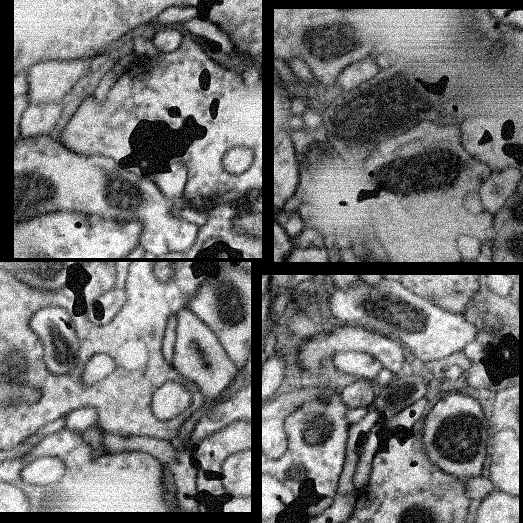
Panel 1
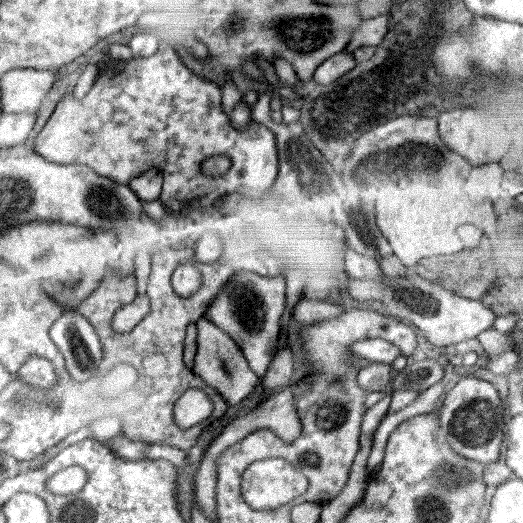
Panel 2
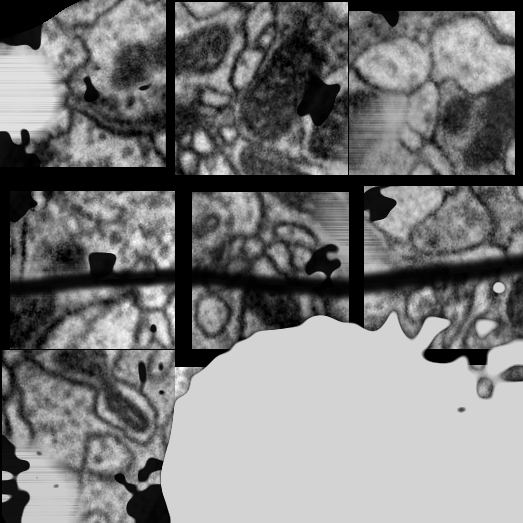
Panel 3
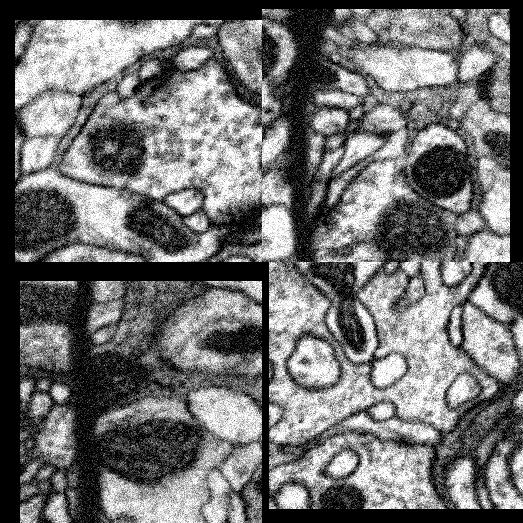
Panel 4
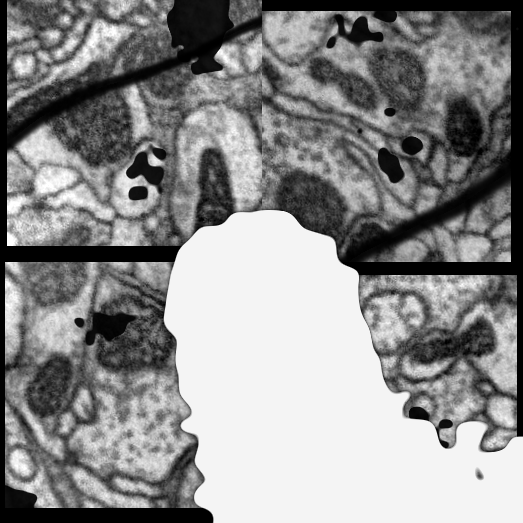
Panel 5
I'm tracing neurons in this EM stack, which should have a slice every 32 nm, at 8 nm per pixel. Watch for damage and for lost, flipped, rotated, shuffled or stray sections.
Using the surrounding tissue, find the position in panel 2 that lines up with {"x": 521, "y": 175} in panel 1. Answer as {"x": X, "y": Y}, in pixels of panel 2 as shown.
{"x": 500, "y": 170}

